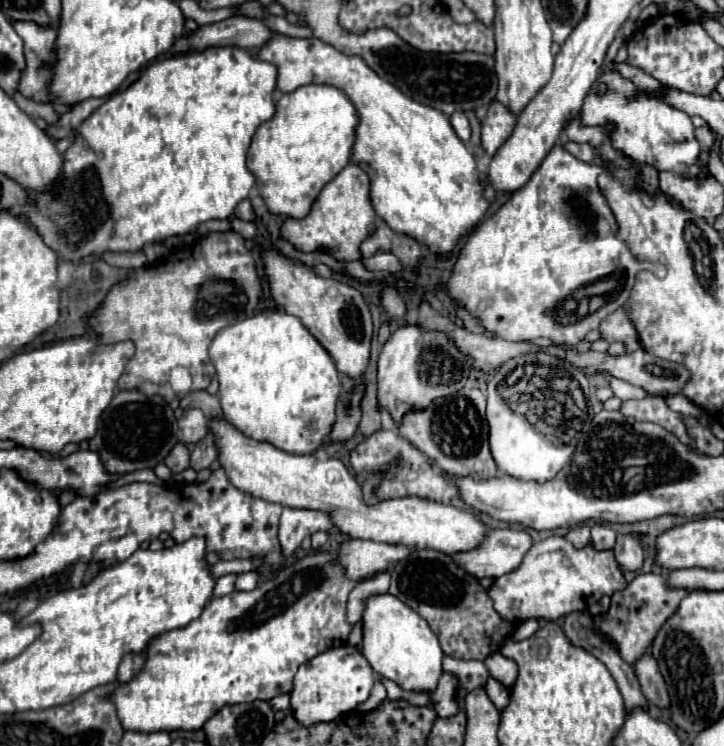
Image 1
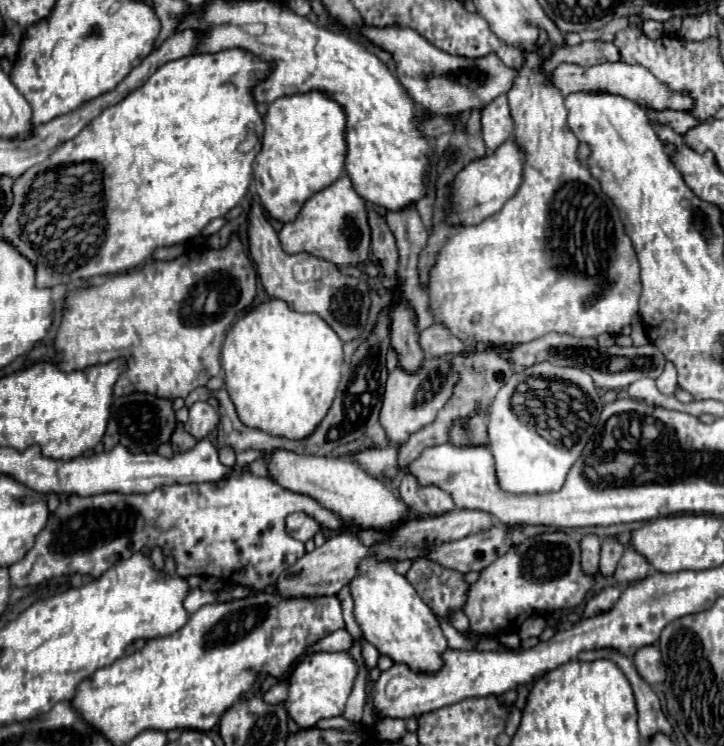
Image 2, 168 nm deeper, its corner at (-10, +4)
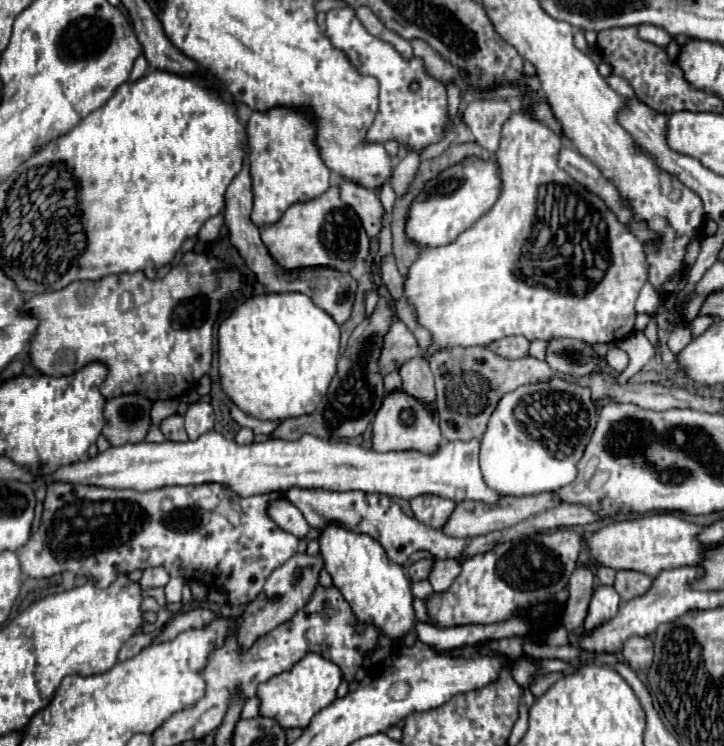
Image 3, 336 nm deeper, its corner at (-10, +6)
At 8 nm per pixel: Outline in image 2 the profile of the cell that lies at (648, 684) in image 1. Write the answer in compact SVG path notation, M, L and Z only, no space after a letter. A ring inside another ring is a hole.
M656 645L642 647L642 649L634 655L634 663L636 663L636 669L638 669L640 677L642 677L646 683L650 683L650 685L664 683L666 671L664 671L664 663L662 663L660 649L658 649Z

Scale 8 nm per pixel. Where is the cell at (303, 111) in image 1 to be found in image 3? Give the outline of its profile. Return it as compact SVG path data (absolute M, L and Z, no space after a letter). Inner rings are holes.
M274 107L266 113L254 111L248 119L246 133L254 191L254 225L272 225L290 205L316 199L330 187L330 171L314 145L312 115L288 107Z

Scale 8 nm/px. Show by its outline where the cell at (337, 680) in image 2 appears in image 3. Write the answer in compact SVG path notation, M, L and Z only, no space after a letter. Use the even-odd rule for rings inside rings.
M308 653L288 671L278 673L270 681L258 685L256 697L260 701L260 715L276 717L282 729L294 729L294 727L304 729L320 709L328 707L336 699L336 689L340 683L342 683L342 673L332 661L324 659L318 653Z

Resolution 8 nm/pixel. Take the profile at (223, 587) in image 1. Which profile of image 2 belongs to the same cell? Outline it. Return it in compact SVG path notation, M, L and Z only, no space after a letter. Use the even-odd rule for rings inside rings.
M192 590L184 600L184 607L188 614L195 613L200 607L217 601L217 593L212 591Z

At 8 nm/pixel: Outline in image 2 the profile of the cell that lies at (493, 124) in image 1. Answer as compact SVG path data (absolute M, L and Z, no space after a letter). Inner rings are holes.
M506 95L496 97L482 111L482 137L488 149L498 149L506 139L512 137L512 115L508 109Z

